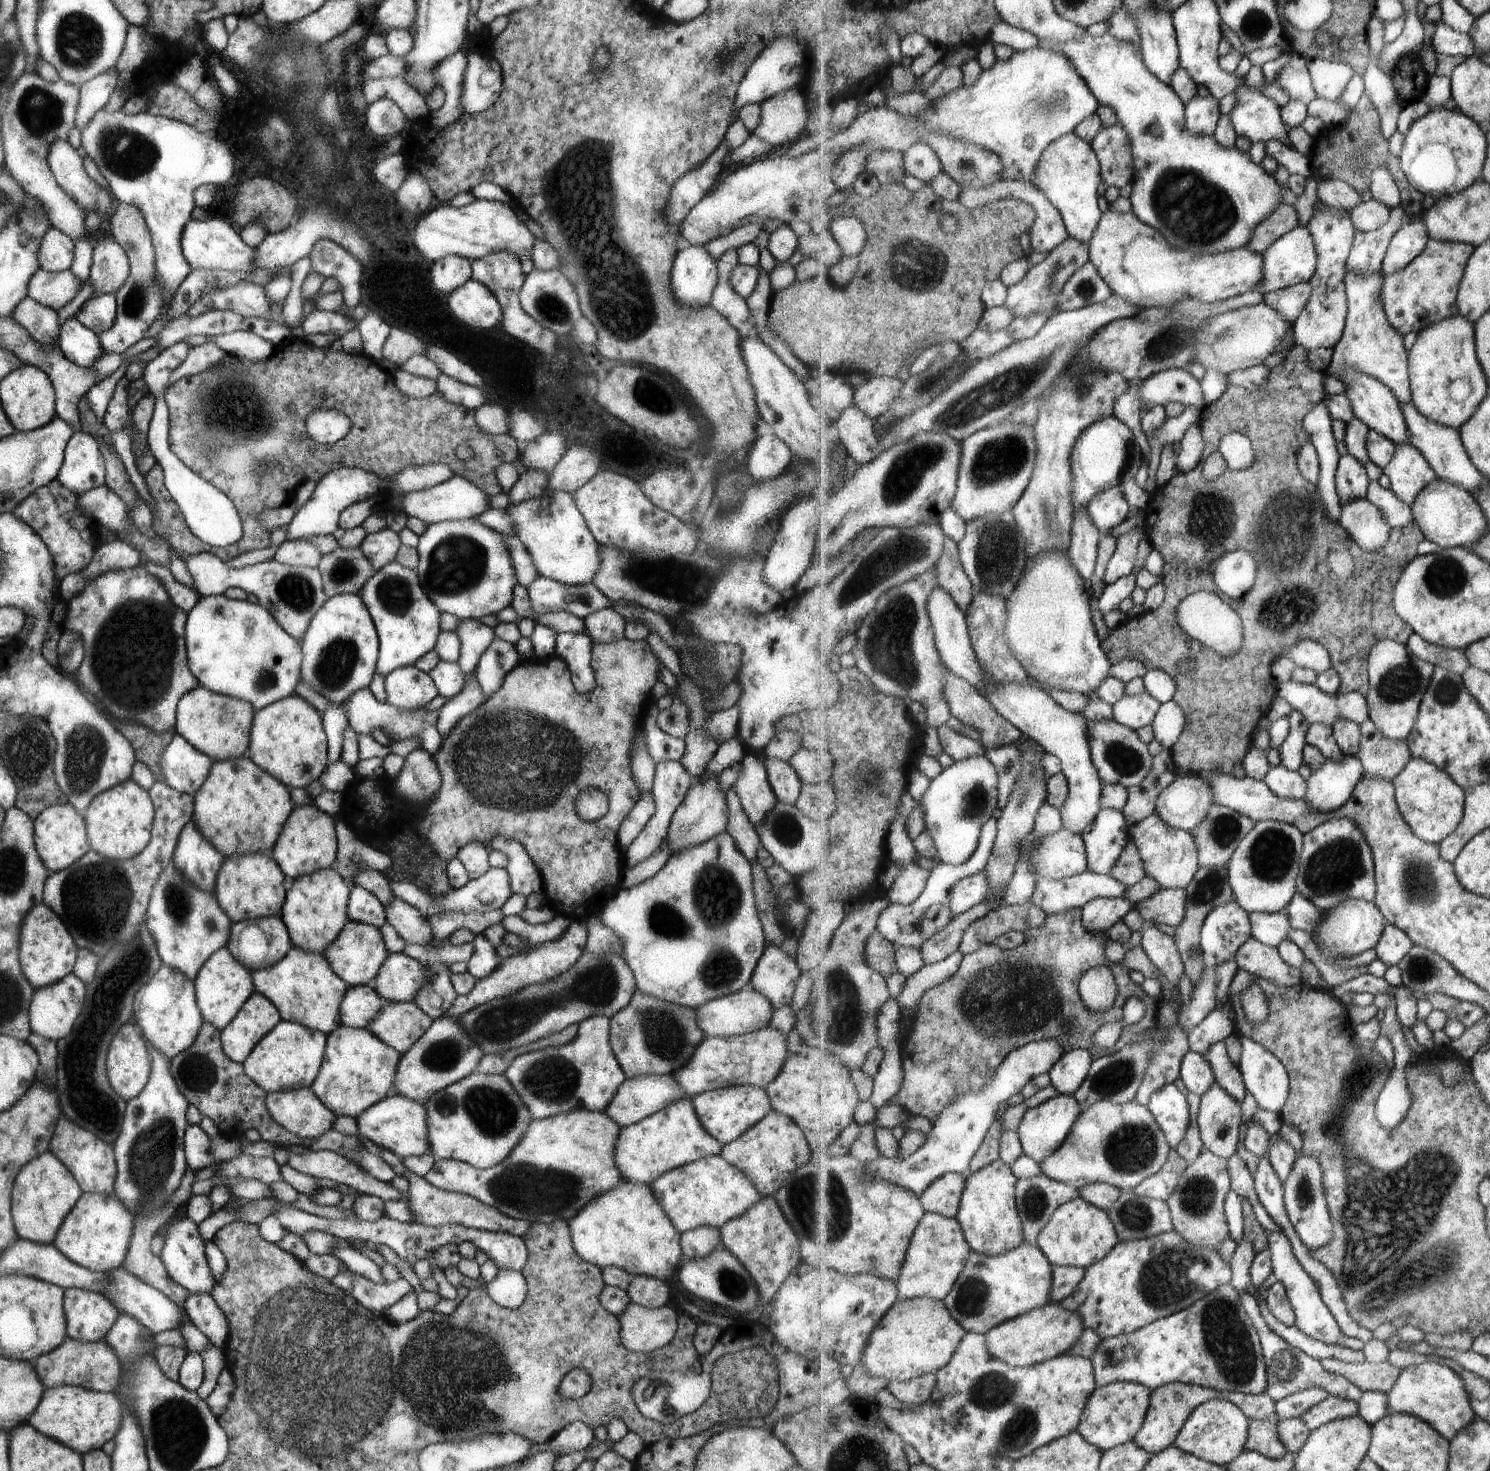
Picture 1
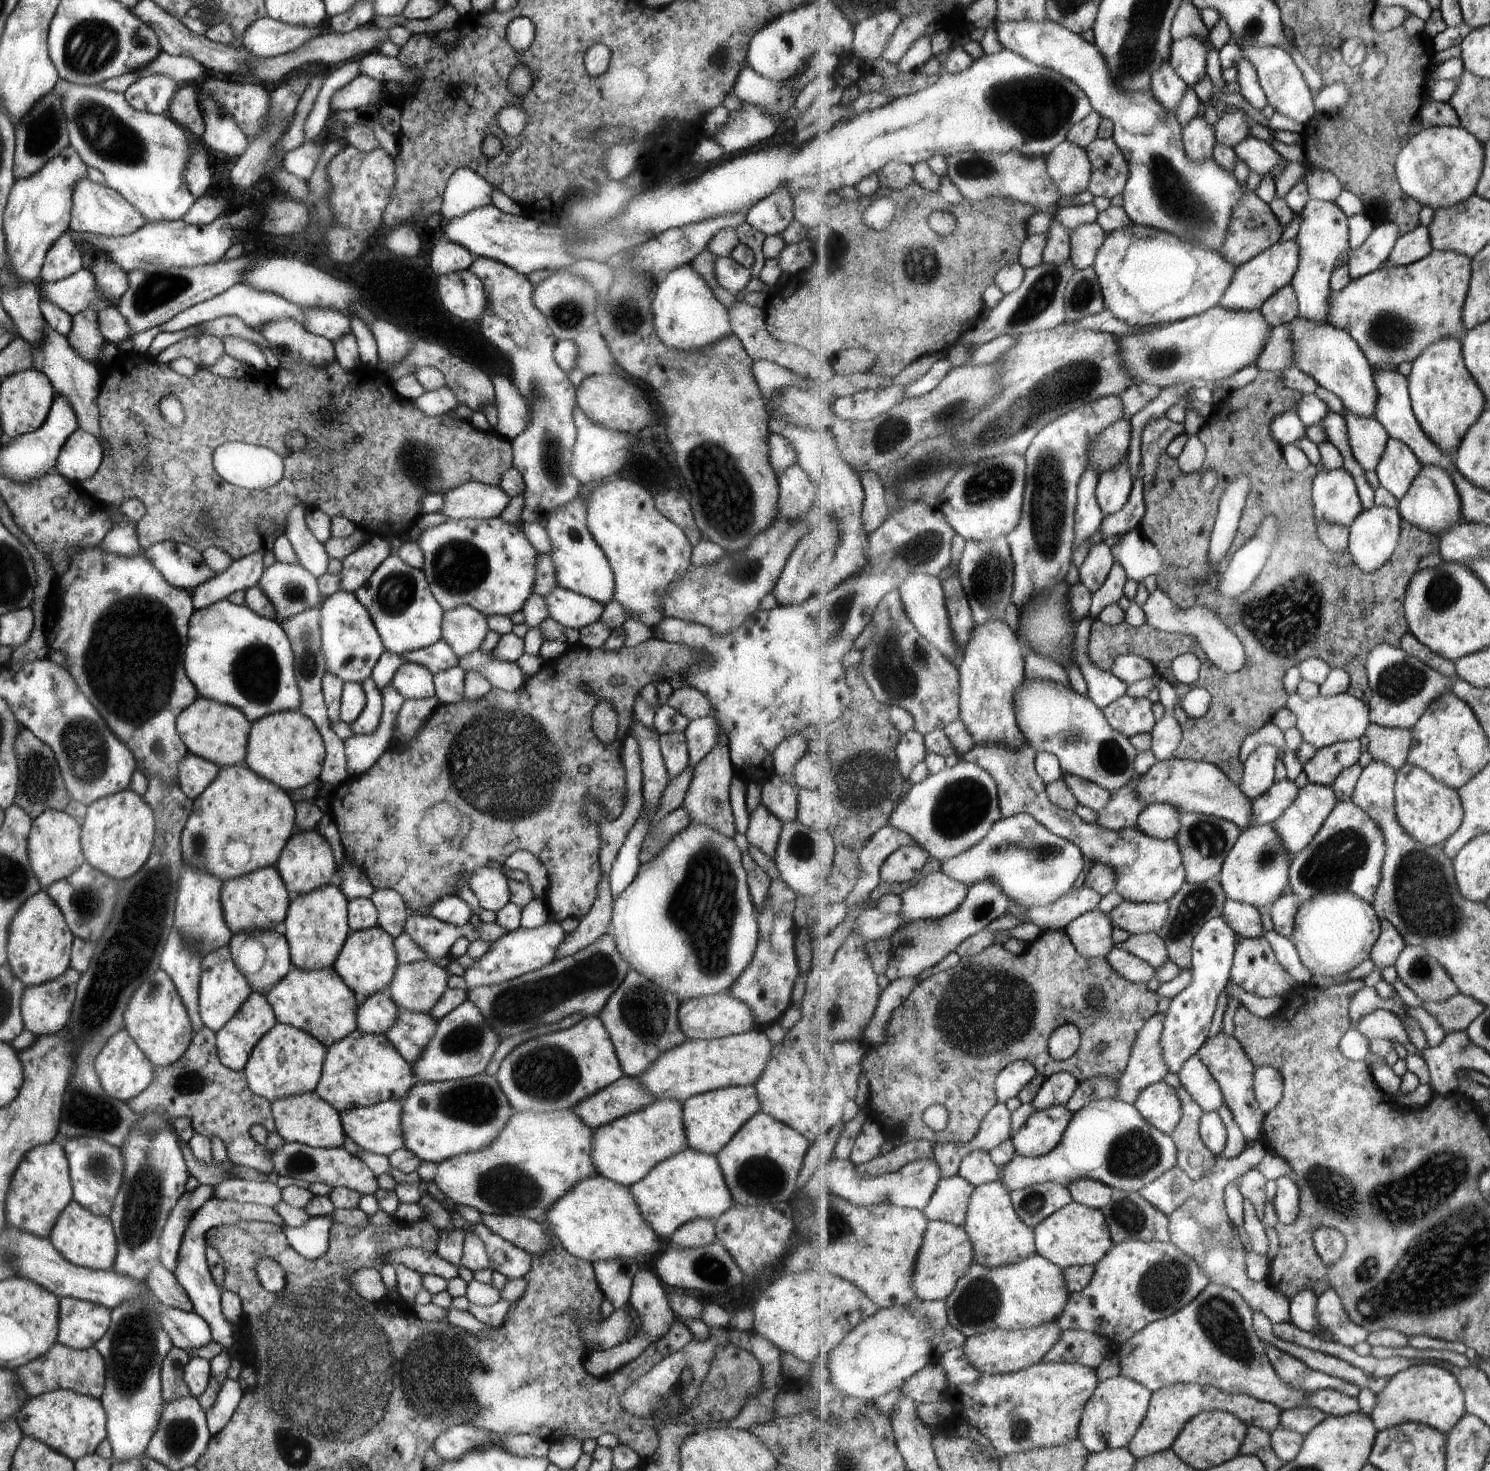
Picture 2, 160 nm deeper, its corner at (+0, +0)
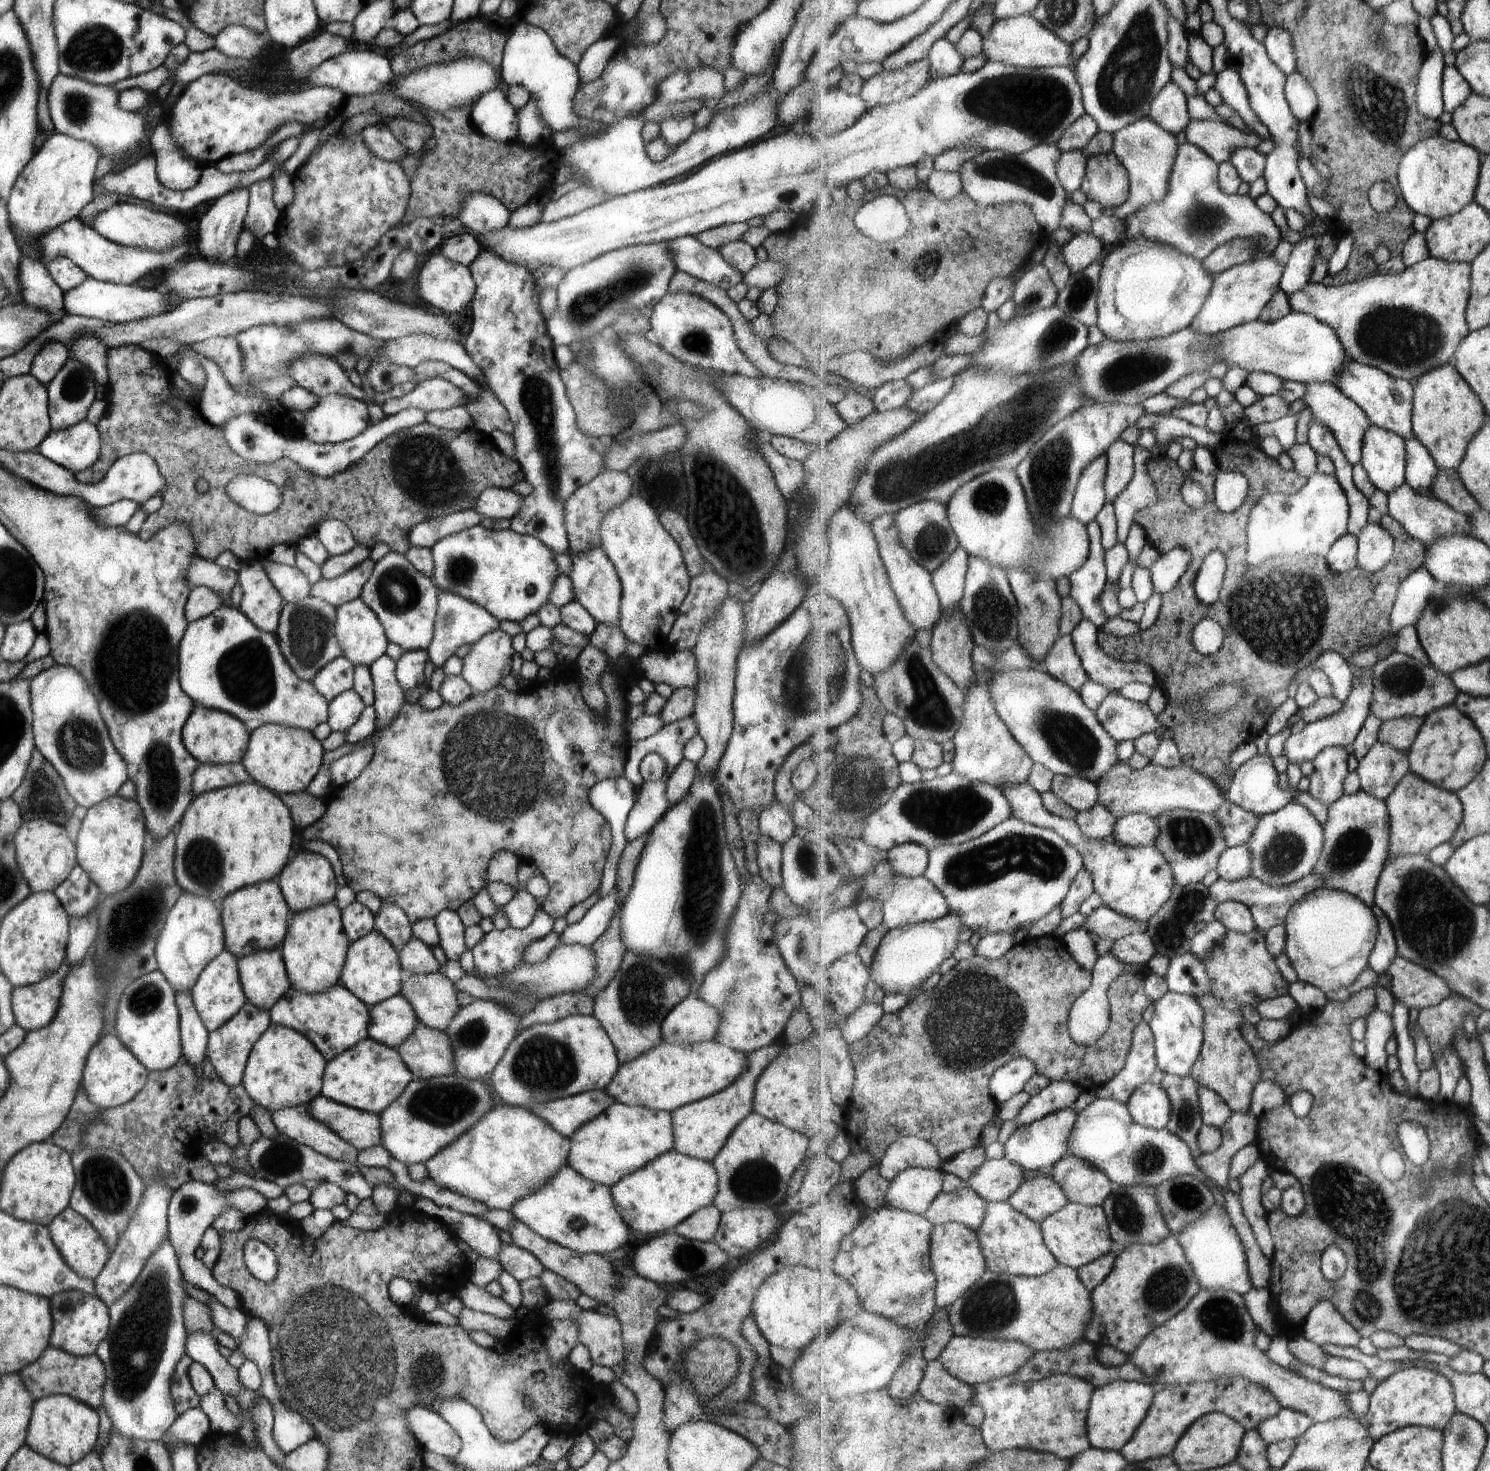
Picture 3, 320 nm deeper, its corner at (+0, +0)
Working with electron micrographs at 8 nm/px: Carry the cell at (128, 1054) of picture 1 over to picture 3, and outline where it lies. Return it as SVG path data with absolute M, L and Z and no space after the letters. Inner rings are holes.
M105 1034L89 1049L82 1068L80 1086L83 1087L84 1094L90 1103L95 1104L100 1109L116 1107L134 1098L134 1094L143 1088L147 1080L148 1070L125 1048L115 1034Z

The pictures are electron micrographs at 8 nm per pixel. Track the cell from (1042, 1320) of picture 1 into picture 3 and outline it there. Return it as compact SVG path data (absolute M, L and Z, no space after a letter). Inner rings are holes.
M954 1335L937 1359L941 1361L947 1372L951 1373L951 1376L975 1387L995 1379L1015 1376L1035 1353L1037 1353L1037 1348L1019 1341L992 1341L984 1338Z

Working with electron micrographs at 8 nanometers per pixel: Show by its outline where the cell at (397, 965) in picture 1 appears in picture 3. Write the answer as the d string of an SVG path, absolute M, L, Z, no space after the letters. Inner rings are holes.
M439 970L426 975L404 976L399 995L414 1008L419 1023L443 1031L460 1009L456 991L453 983Z

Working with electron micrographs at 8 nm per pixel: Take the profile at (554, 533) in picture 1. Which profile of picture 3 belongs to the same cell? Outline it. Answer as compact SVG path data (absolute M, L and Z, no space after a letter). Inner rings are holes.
M601 547L577 555L569 554L572 567L567 575L572 582L574 598L595 619L597 623L608 627L617 627L619 622L619 603L621 600L621 585L613 563Z

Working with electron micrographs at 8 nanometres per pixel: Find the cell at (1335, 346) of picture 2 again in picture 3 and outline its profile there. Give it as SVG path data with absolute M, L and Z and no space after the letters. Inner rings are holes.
M1291 312L1285 318L1272 323L1264 323L1260 318L1237 327L1233 327L1214 340L1214 352L1218 360L1223 362L1228 369L1241 367L1247 372L1266 372L1280 376L1284 381L1297 381L1300 383L1334 383L1338 374L1344 371L1346 365L1346 348L1339 340L1334 328L1323 321L1317 320L1309 313Z

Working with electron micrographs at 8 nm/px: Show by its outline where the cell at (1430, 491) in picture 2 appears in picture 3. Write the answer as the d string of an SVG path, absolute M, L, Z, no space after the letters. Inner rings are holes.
M1417 437L1406 440L1406 482L1420 493L1433 494L1431 488L1440 468Z

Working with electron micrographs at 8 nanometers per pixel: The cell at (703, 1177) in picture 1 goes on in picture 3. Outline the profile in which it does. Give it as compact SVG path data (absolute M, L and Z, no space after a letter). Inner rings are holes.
M671 1148L622 1176L609 1188L615 1210L628 1228L655 1235L671 1231L694 1210L711 1205L717 1181L711 1161L690 1157Z

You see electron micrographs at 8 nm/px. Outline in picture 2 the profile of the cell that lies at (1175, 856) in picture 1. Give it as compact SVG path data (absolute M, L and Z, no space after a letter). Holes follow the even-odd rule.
M1025 742L1021 750L1013 750L1009 746L999 744L977 745L974 750L967 752L963 759L979 764L995 778L999 784L999 808L1003 819L1017 814L1031 814L1035 820L1045 824L1056 836L1075 842L1087 862L1105 864L1115 870L1117 890L1128 902L1170 902L1187 882L1187 868L1181 853L1181 846L1176 839L1159 840L1139 832L1139 828L1123 828L1111 831L1095 828L1076 814L1075 811L1065 811L1051 803L1046 794L1046 783L1036 770L1035 748Z

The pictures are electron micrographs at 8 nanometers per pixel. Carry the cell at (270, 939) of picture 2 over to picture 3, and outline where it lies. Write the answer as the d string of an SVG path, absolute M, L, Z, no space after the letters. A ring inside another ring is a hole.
M279 948L257 951L236 959L246 1002L267 1011L290 987Z

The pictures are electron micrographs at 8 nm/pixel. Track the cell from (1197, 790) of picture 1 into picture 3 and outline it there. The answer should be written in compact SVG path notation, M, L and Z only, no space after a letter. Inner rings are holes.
M1145 813L1120 818L1115 823L1111 839L1122 847L1150 847L1160 833L1154 818Z

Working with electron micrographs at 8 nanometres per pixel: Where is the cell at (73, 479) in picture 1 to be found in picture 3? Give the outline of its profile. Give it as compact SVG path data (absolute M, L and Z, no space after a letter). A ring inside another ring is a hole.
M87 419L62 429L51 429L34 448L35 452L73 474L95 462L100 449L96 425Z

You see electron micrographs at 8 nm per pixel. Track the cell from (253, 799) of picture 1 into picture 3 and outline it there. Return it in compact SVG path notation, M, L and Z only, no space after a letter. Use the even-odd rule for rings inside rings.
M253 780L228 787L213 789L212 791L202 792L195 795L186 807L186 811L180 818L178 828L175 831L176 835L172 871L177 886L180 888L181 892L191 893L192 895L212 900L219 910L222 906L222 900L232 892L246 887L247 885L252 885L253 883L271 881L277 878L283 866L287 864L292 847L292 838L296 833L295 826L292 823L292 818L286 804L273 791L269 791L268 788L261 787L259 783L255 783Z

